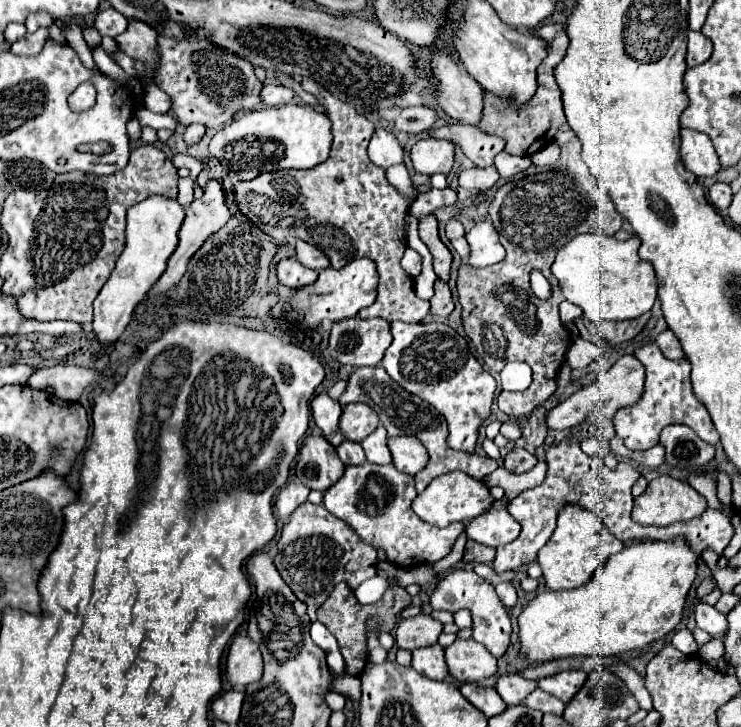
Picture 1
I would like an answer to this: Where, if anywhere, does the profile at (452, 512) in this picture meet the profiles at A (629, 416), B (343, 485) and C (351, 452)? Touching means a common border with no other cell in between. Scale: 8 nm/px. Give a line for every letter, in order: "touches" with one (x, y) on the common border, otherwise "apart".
A: apart
B: touches (427, 521)
C: apart

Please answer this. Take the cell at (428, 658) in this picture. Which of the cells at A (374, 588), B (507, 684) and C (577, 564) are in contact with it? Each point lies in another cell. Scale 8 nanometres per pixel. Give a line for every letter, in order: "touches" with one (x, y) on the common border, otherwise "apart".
A: apart
B: apart
C: apart

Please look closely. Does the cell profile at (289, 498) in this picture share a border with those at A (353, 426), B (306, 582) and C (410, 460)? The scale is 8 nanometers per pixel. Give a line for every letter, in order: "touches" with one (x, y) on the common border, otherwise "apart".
A: apart
B: touches (293, 511)
C: apart

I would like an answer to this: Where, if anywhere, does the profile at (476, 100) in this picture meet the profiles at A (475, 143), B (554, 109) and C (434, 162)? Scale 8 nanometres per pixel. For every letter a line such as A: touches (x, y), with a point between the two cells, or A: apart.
A: touches (466, 123)
B: touches (482, 108)
C: apart

